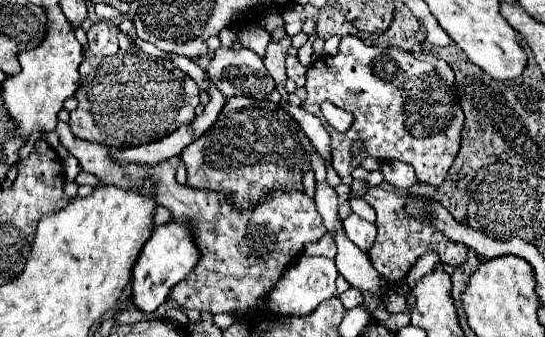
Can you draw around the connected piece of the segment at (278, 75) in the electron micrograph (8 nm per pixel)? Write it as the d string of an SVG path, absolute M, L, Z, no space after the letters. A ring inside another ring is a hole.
M283 37L281 41L271 41L267 45L267 53L265 53L265 67L269 71L269 75L273 77L275 85L285 85L287 75L285 75L285 57L287 57L287 49L291 47L291 37Z

